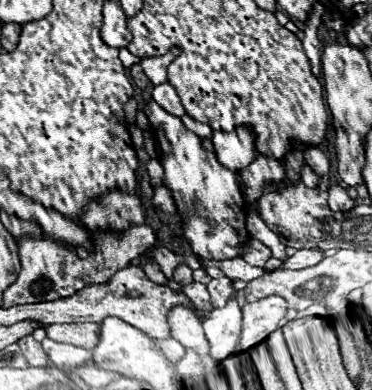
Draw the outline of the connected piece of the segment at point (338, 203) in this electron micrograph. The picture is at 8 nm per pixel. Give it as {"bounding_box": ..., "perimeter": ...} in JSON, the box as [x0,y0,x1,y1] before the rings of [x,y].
{"bounding_box":[328,185,356,213],"perimeter":[[[332,185],[330,187],[330,191],[328,191],[328,207],[336,213],[336,211],[340,211],[340,213],[346,213],[346,211],[350,211],[350,209],[354,209],[356,207],[356,201],[354,199],[350,199],[348,197],[348,193],[344,191],[344,187],[340,187],[340,185]]]}

